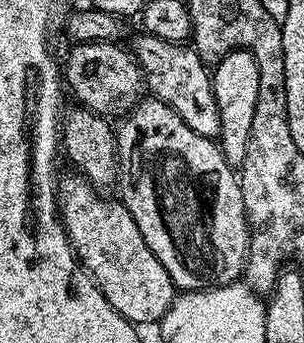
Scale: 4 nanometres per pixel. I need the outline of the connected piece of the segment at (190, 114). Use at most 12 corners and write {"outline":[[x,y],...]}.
{"outline":[[149,34],[134,59],[153,99],[217,137],[211,69],[189,43]]}

